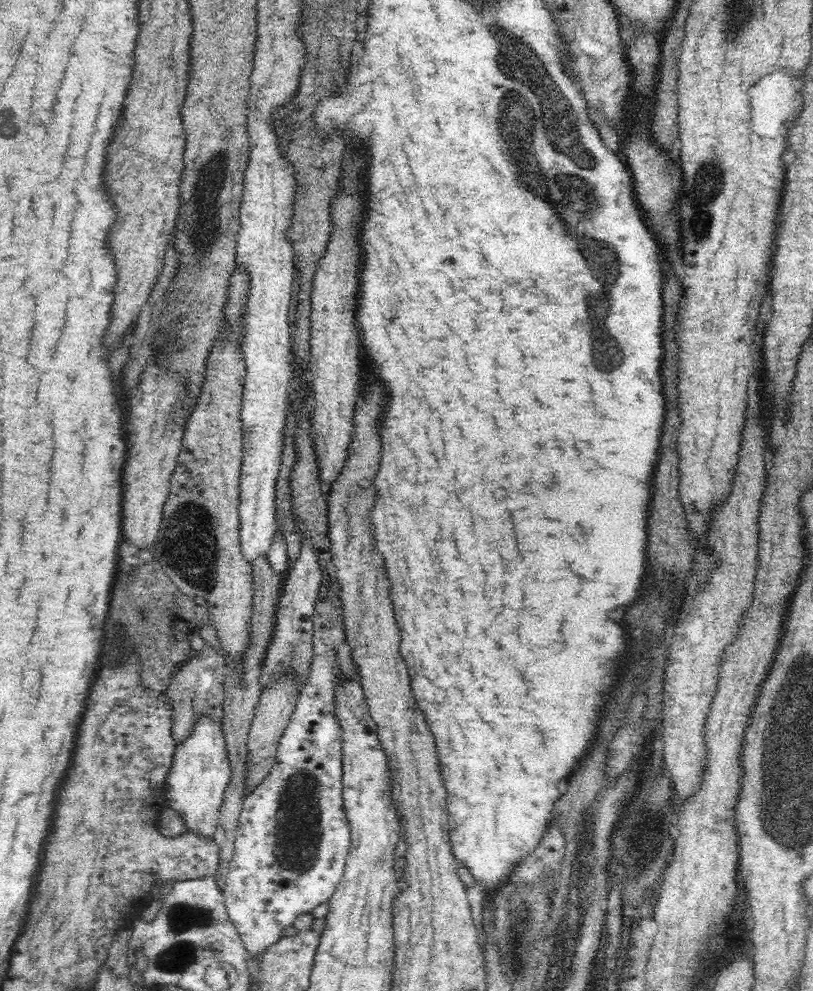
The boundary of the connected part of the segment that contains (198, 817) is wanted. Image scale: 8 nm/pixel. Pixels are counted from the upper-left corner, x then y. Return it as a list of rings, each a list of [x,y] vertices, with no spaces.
[[[200,715],[192,734],[175,746],[172,766],[167,774],[164,797],[186,821],[188,834],[200,834],[212,839],[219,821],[223,796],[230,783],[232,767],[226,748],[223,726],[210,715]]]

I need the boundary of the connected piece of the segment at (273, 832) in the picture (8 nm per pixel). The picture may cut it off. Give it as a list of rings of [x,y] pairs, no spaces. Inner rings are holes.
[[[333,575],[330,576],[330,580],[328,580],[328,582],[328,584],[321,586],[314,610],[314,652],[312,656],[312,664],[309,666],[308,678],[301,686],[299,697],[297,698],[294,712],[291,714],[288,727],[285,729],[284,735],[280,737],[274,764],[272,764],[271,769],[267,772],[264,780],[261,780],[260,784],[257,784],[255,789],[244,799],[234,841],[234,854],[232,860],[229,862],[229,870],[226,874],[227,879],[225,880],[225,885],[222,888],[227,913],[229,914],[230,920],[235,924],[240,938],[245,944],[245,949],[249,954],[250,960],[259,959],[260,956],[264,955],[264,952],[268,951],[268,948],[271,948],[274,944],[276,944],[276,942],[279,942],[279,940],[283,938],[282,932],[284,932],[285,927],[292,925],[297,916],[300,916],[300,914],[304,914],[307,911],[310,912],[311,910],[314,910],[314,908],[319,907],[320,904],[327,902],[331,898],[344,874],[349,846],[351,845],[351,832],[343,805],[343,786],[341,781],[343,777],[343,750],[341,747],[341,736],[343,733],[339,721],[337,720],[337,716],[333,711],[333,702],[335,701],[333,700],[333,690],[336,686],[338,676],[338,673],[336,672],[338,667],[336,658],[338,648],[340,648],[342,642],[345,641],[346,634],[344,632],[343,600],[341,600],[340,596],[340,587],[338,586],[338,582],[334,580]]]

